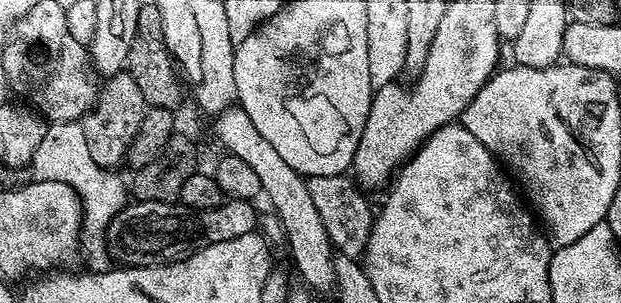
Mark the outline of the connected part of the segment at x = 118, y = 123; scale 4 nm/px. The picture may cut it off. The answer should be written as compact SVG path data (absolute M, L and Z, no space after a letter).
M129 71L117 72L100 85L93 109L79 124L79 131L87 138L87 150L100 168L113 170L116 164L126 163L129 147L135 134L139 134L139 126L143 126L146 111L143 94L139 86L135 86L135 78L131 78Z

